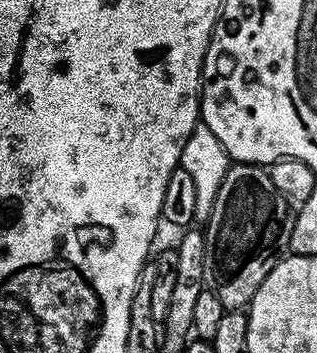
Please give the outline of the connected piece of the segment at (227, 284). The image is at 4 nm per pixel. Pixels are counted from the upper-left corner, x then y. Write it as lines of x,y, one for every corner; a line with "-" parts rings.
232,163
231,168
225,174
225,182
221,182
221,190
217,190
217,198
213,202
213,210
211,216
205,221
205,288
206,291
217,294
217,298
221,298
221,306
224,310
232,308
246,309
251,303
253,294
257,294
257,290
261,286
261,282
265,282
265,278
269,278
269,270
273,270
273,266
277,266
283,261
284,256
289,252
289,234
293,230
293,208
286,198
281,194
281,190
277,190
277,186
273,186
273,178
270,171
262,164
241,164

